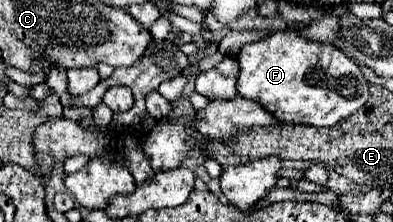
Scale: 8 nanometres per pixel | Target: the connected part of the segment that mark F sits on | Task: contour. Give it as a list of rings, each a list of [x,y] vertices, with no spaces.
[[[292,29],[244,45],[236,59],[240,63],[238,95],[260,103],[282,123],[332,127],[356,113],[370,97],[368,83],[350,57],[334,45],[308,41]]]

